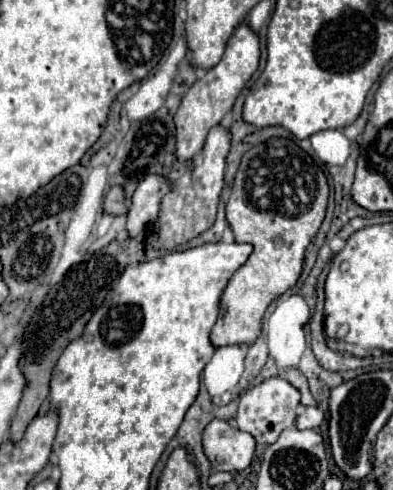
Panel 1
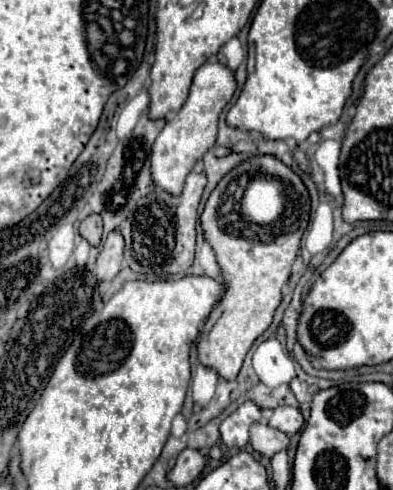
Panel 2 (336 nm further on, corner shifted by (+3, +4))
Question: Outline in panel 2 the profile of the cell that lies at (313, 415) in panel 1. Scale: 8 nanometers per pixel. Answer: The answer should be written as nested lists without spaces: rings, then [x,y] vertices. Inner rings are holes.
[[[276,407],[270,421],[268,421],[270,427],[274,429],[280,429],[288,435],[294,435],[302,429],[304,425],[304,417],[300,413],[300,409],[294,409],[294,407]]]

